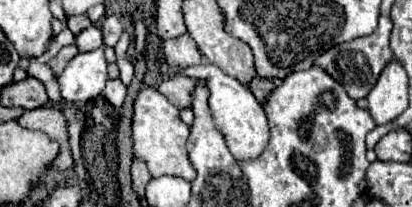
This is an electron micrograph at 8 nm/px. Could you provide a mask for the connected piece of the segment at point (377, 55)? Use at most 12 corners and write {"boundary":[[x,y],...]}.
{"boundary":[[391,19],[325,51],[315,65],[351,99],[367,97],[393,61]]}

